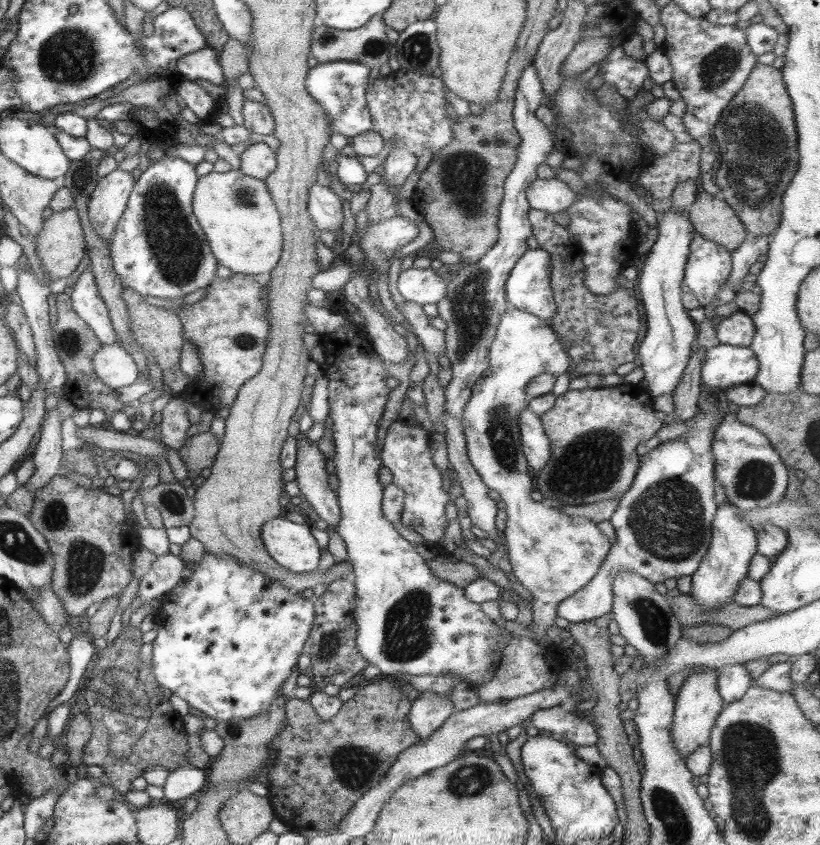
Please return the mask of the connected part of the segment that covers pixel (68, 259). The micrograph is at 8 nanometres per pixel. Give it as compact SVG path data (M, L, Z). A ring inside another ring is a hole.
M69 207L63 212L53 212L43 221L43 226L37 235L36 249L39 258L39 268L47 272L53 280L69 276L85 253L85 240L75 207Z

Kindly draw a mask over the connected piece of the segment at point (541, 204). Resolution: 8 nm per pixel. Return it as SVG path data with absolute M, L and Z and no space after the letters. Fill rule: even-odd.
M536 178L525 189L525 196L531 209L547 211L549 214L567 207L575 201L576 194L567 184L557 179Z

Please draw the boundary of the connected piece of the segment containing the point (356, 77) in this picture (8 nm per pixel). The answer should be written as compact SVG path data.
M331 60L331 62L317 63L309 68L305 76L305 89L323 107L328 117L328 124L333 133L339 133L346 138L371 129L371 118L365 102L365 88L368 84L369 69L365 64L355 60Z

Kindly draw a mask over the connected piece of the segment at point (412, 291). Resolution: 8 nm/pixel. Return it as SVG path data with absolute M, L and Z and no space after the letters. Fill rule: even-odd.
M409 268L401 271L396 281L397 292L407 302L415 304L435 304L445 296L445 280L441 279L435 271Z

